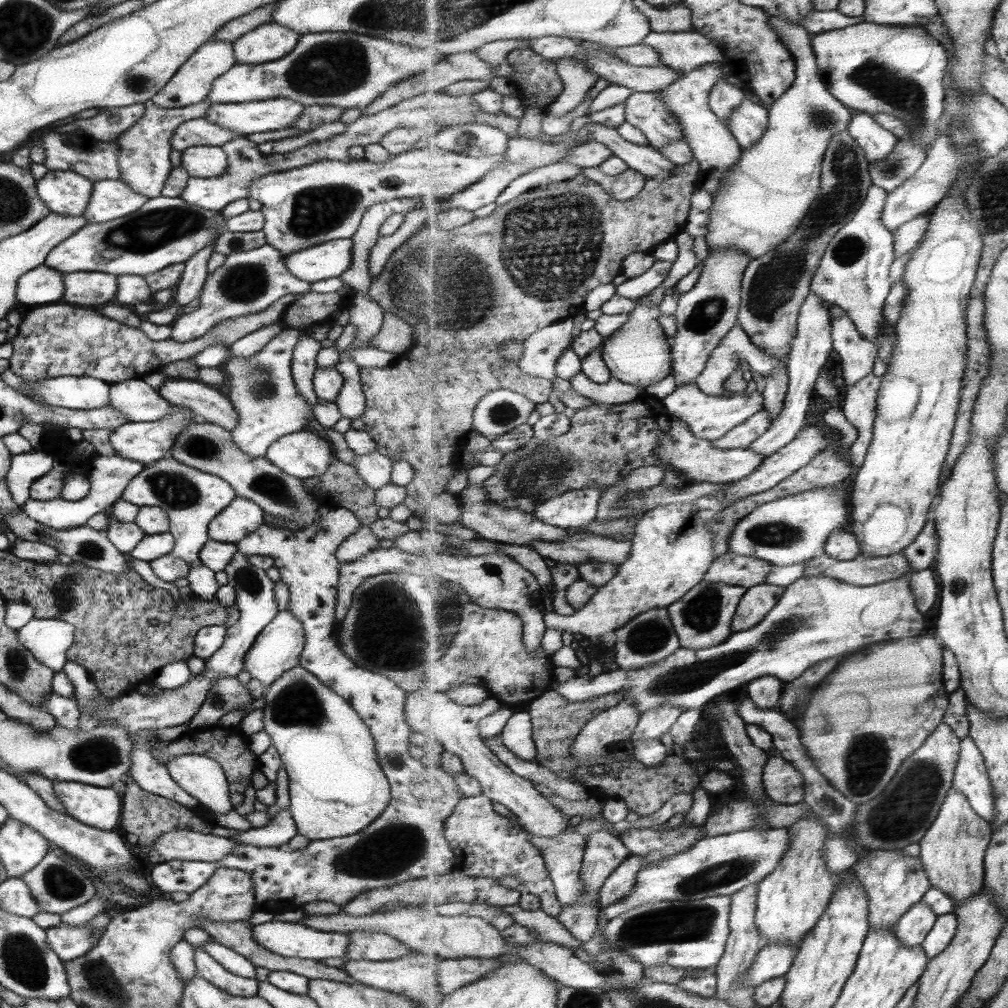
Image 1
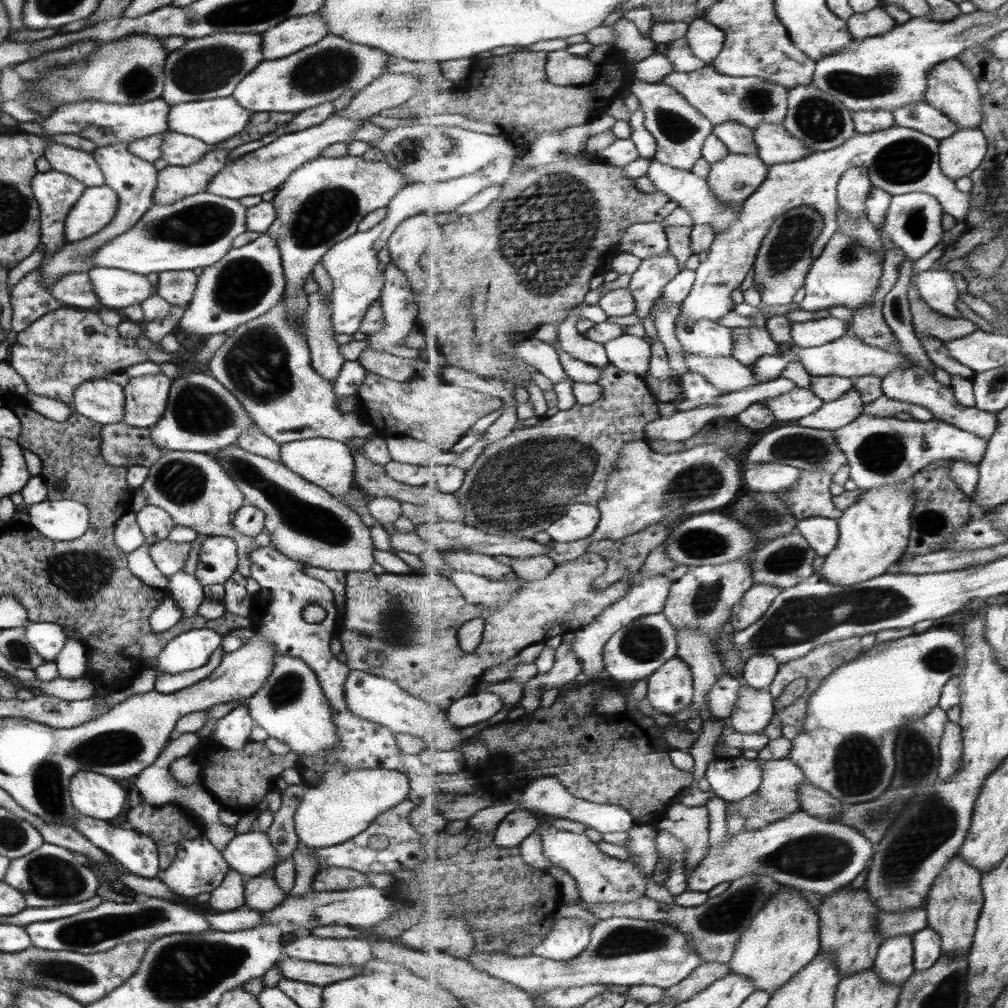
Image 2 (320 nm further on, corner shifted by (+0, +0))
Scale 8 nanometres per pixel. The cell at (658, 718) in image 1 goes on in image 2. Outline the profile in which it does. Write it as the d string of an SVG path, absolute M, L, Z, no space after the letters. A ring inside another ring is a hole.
M679 657L666 661L646 681L647 699L653 708L662 713L671 715L689 708L693 703L695 697L693 672L689 664Z

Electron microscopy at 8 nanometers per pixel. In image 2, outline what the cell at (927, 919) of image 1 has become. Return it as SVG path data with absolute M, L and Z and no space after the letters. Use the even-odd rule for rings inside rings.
M913 934L884 939L874 968L885 982L903 984L916 971Z

